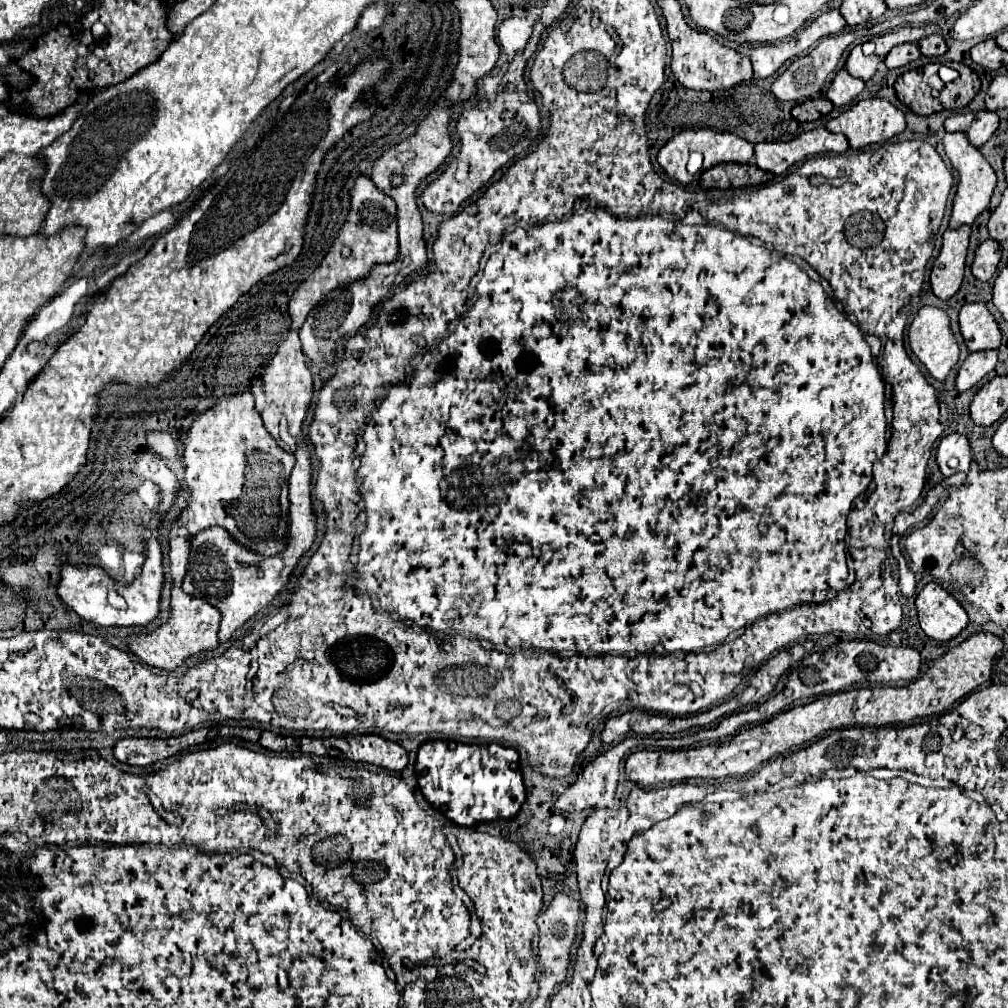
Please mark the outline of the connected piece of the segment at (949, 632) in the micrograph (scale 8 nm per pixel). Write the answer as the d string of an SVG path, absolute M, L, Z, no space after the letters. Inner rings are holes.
M929 582L915 598L921 630L939 642L955 638L967 626L967 612L939 584Z

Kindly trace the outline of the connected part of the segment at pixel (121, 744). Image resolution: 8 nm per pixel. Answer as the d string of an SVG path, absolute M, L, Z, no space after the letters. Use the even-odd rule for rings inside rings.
M191 736L181 738L125 738L115 744L115 758L121 764L129 766L149 766L159 760L165 760L191 744Z

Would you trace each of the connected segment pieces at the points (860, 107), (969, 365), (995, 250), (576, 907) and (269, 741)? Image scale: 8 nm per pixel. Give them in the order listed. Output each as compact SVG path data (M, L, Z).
M867 98L829 120L827 130L845 134L851 148L859 150L901 134L905 130L905 114L887 100Z
M981 350L981 352L973 352L967 356L967 360L961 364L957 378L955 378L955 388L959 392L969 390L971 386L975 386L979 380L983 380L983 376L987 376L989 372L995 370L997 364L997 350Z
M985 240L977 252L975 252L975 260L973 260L973 276L977 280L989 280L995 270L997 270L997 264L999 264L999 258L1001 258L1001 248L999 248L999 242L995 240Z
M557 894L549 908L539 916L537 926L539 926L539 964L543 968L541 980L539 980L539 998L537 1000L549 1000L553 996L553 990L557 984L561 984L567 978L569 970L569 954L571 946L577 936L577 924L579 924L579 914L581 914L581 904L579 900L567 896L567 894Z
M267 730L261 732L259 744L261 744L263 748L267 748L267 750L273 750L273 752L285 752L285 750L287 750L287 738L277 736L277 734L273 734L273 732L267 732Z

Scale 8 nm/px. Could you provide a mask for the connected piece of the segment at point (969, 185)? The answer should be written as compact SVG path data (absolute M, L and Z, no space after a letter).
M953 132L953 134L945 134L943 138L943 146L945 146L945 154L951 160L953 168L959 172L959 186L957 186L957 194L955 194L955 202L953 202L953 214L949 220L949 228L959 228L959 226L971 226L975 222L975 218L989 206L989 198L995 190L995 172L989 166L989 162L983 158L983 154L969 144L969 140L965 138L965 134L961 132Z

